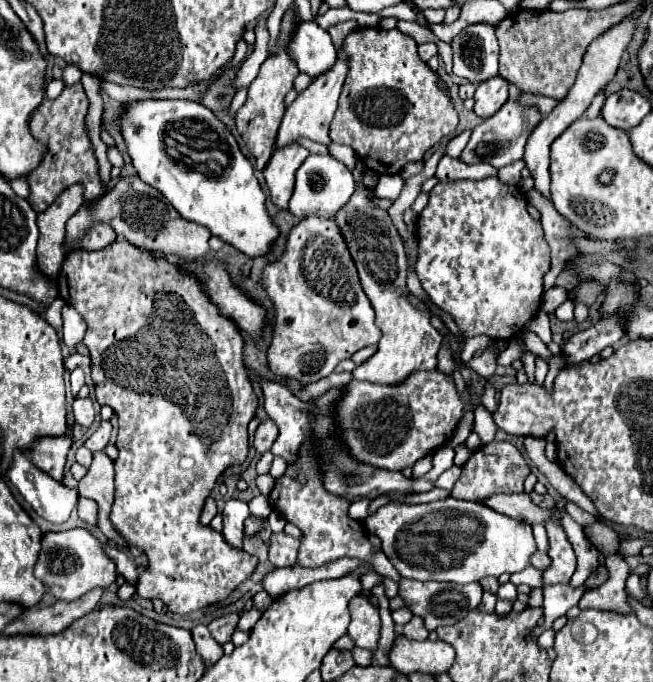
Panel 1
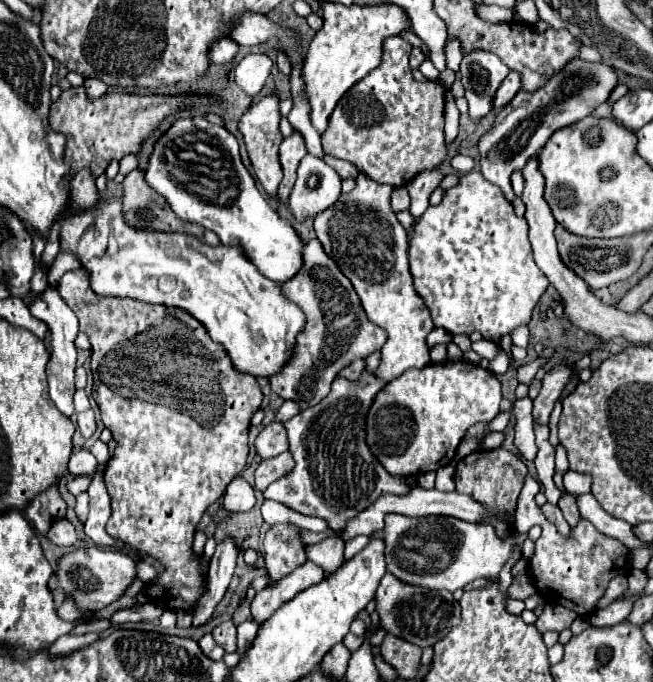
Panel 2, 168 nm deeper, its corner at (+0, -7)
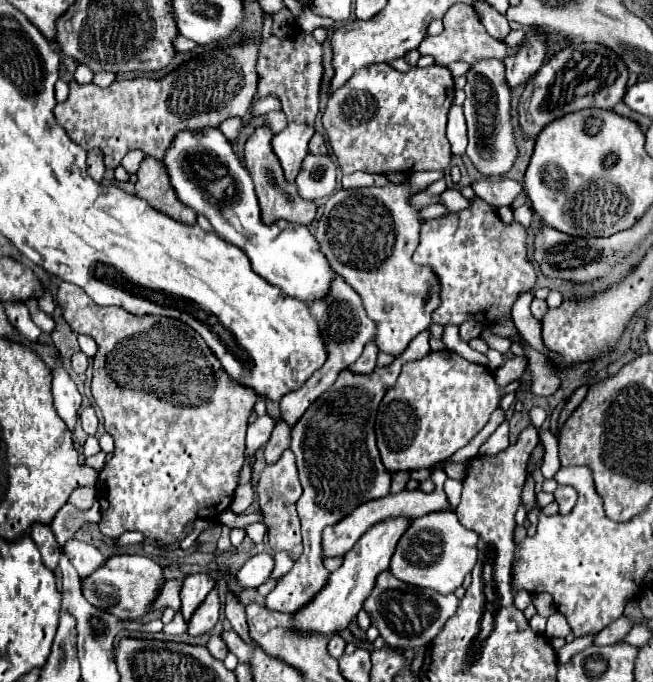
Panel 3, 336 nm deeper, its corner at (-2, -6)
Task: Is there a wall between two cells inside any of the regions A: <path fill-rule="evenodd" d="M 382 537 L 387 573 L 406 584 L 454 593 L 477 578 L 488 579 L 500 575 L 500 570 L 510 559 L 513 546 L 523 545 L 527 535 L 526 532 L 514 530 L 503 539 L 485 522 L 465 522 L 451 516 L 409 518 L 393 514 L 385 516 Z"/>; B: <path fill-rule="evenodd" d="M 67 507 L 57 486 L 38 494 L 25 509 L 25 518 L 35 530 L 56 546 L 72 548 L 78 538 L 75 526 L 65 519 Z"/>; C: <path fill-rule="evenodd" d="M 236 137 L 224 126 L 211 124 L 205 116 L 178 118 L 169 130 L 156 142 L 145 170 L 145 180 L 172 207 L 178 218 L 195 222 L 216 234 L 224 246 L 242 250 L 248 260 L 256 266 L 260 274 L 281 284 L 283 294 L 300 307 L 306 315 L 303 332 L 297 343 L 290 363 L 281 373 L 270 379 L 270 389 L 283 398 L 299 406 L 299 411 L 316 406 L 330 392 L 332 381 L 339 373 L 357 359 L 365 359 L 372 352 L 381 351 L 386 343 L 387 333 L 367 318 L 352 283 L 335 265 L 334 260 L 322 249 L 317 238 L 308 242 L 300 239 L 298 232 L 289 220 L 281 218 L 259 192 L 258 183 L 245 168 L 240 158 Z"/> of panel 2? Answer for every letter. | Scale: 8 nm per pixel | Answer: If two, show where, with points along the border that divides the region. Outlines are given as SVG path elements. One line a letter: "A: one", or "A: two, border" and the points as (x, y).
A: one
B: two, border (64, 519), (57, 518), (49, 526), (46, 533), (47, 536)
C: two, border (305, 243), (302, 249), (303, 267), (291, 279), (281, 284)

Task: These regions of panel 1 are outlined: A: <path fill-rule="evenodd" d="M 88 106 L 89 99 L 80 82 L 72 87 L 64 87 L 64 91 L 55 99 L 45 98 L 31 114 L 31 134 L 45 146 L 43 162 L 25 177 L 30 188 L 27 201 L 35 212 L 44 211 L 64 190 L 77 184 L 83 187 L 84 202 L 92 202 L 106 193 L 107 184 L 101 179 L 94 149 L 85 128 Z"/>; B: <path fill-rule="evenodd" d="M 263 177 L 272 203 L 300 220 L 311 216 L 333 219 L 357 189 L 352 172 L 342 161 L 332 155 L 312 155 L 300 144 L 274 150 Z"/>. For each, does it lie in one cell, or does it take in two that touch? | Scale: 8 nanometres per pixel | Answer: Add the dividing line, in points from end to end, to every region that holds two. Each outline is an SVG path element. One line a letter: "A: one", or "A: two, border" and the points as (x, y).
A: one
B: two, border (311, 154), (296, 169), (292, 194), (288, 202), (288, 210)

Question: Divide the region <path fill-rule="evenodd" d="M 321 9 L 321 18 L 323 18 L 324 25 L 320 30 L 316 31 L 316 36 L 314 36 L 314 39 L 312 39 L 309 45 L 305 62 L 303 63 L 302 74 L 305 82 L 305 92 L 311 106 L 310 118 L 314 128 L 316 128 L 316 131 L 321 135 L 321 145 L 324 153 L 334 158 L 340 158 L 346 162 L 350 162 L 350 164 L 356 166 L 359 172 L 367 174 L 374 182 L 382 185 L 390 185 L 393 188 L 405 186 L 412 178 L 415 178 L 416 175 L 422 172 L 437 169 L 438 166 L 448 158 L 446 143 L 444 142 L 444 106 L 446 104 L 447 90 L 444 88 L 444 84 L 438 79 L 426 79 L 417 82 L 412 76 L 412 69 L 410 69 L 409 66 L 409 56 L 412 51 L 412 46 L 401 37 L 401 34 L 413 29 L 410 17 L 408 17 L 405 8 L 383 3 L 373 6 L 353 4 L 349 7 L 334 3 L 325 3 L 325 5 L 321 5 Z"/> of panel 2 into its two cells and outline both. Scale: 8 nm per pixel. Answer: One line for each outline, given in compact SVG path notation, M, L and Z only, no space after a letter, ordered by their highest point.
M325 3L321 9L324 25L316 31L302 68L305 92L311 106L310 118L320 135L326 130L328 117L345 92L381 66L386 39L401 37L401 34L413 29L405 8L397 5L353 4L344 7Z
M387 38L381 66L345 92L321 134L326 155L350 162L374 182L393 188L405 186L422 172L437 169L448 158L444 142L447 90L438 79L414 79L409 66L411 51L411 44L404 38Z

